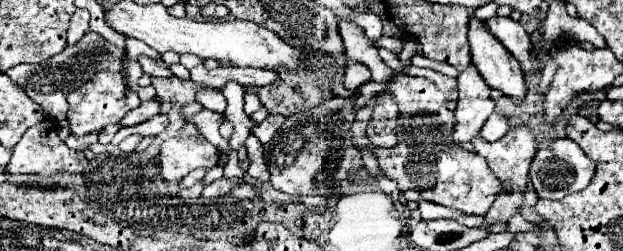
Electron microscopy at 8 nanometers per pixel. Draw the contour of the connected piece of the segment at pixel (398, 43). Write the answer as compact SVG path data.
M381 36L377 41L372 42L377 48L385 48L399 55L403 49L403 42L397 37Z

